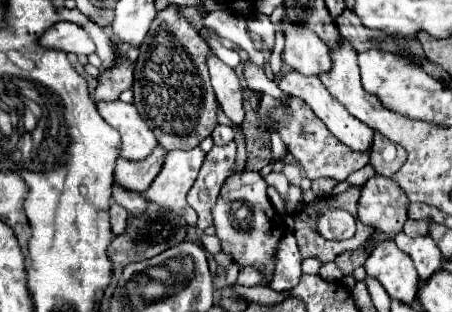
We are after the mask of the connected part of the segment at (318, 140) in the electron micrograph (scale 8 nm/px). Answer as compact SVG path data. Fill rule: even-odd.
M263 96L261 104L259 104L259 114L267 126L269 124L277 126L281 140L287 144L289 152L301 164L305 174L309 174L309 180L329 176L337 182L343 182L351 172L369 164L369 152L357 154L357 152L351 152L349 148L345 148L345 144L341 144L337 138L333 138L331 132L327 132L325 124L321 124L321 120L313 114L313 110L299 98L289 98L289 102L283 104L271 96Z

